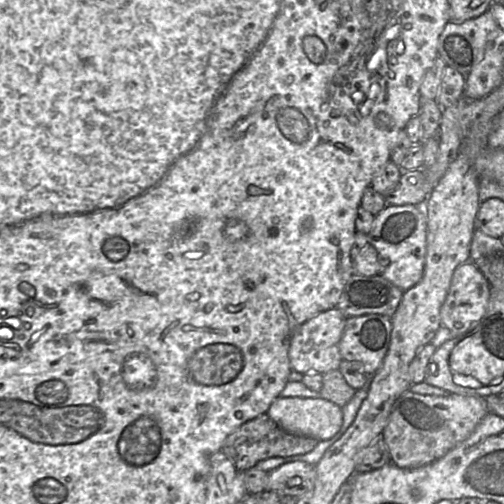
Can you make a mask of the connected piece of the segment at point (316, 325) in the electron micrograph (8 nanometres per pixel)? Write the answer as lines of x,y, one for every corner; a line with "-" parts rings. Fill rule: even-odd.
337,308
322,311
304,322
293,335
289,347
291,370
301,374
325,374
339,368
342,356
339,350
347,317

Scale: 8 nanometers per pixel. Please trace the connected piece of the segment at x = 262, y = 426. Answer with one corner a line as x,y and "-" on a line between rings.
267,413
249,420
231,433
222,451
234,463
237,469
245,471
264,459
271,457
289,457
293,455
306,454
313,450
318,444
318,440
301,435
294,435
281,429

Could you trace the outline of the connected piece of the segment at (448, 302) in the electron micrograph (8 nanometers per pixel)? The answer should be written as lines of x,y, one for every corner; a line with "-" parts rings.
472,261
459,265
440,309
442,326
448,328
453,337
471,330
487,311
490,290
488,280

